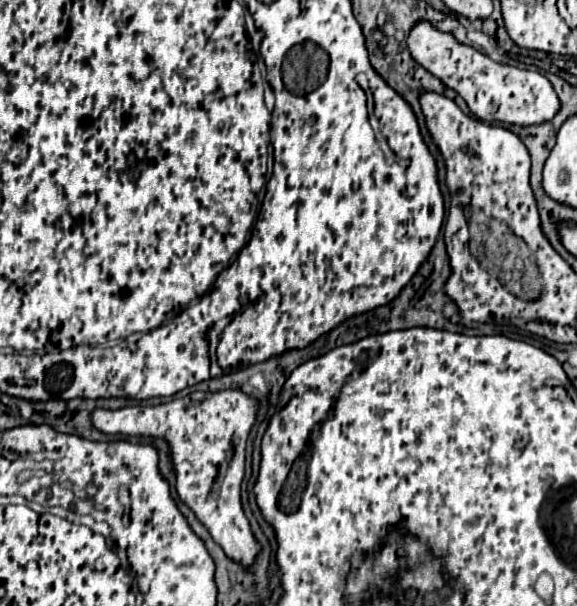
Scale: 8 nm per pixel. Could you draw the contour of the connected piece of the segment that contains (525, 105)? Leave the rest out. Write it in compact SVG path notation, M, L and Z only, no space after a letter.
M426 19L414 23L414 27L410 29L408 49L416 63L420 63L424 69L436 75L446 87L454 89L466 101L470 111L482 121L536 125L542 121L550 121L560 109L558 95L544 75L496 63L488 55L476 51L474 47L458 43L452 33L436 29Z

